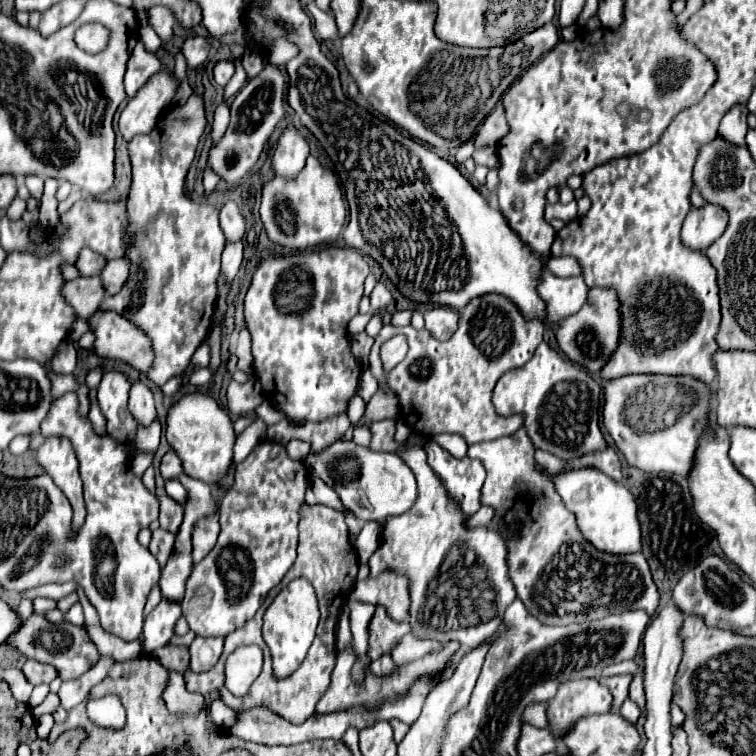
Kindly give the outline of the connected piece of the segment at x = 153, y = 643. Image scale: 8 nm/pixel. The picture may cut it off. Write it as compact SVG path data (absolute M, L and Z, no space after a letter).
M161 598L161 602L147 614L143 626L143 652L153 654L157 648L167 646L173 638L175 622L181 618L181 604Z

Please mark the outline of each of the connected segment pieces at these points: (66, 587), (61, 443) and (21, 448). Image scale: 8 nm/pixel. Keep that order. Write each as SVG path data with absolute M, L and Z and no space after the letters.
M67 582L67 584L63 584L63 586L57 586L57 584L47 584L47 586L41 586L41 588L29 590L29 592L25 592L23 596L25 596L25 598L47 596L47 598L55 598L55 600L59 600L59 598L63 598L63 596L67 596L69 592L75 592L75 590L77 590L77 584L75 584L75 582Z
M51 436L37 450L37 460L44 471L53 478L53 482L65 492L73 506L73 526L85 520L85 504L83 504L83 484L79 478L79 462L75 450L67 438Z
M21 434L21 436L17 436L11 444L9 444L9 450L11 450L11 454L15 454L15 456L19 456L19 454L25 454L27 450L29 450L29 444L31 444L31 434Z

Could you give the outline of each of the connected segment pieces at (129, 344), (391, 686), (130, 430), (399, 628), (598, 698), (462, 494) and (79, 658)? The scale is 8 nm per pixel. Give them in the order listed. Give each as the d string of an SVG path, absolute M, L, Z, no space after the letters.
M99 312L99 316L93 316L91 318L91 324L93 324L95 336L97 336L95 346L93 346L93 350L97 352L97 356L125 360L129 366L137 368L139 372L147 372L151 368L153 358L155 358L153 348L151 348L151 340L129 318L125 318L121 314L115 314L115 312Z
M351 642L345 650L339 650L337 653L337 666L331 676L331 688L325 692L323 700L319 700L317 712L335 712L335 708L347 708L347 704L379 704L379 700L387 700L387 696L395 696L395 692L407 692L407 684L411 684L411 680L417 680L419 676L423 676L423 672L437 672L439 668L443 668L443 664L447 664L447 660L449 658L447 656L441 658L441 650L437 650L437 652L425 654L417 664L419 668L413 668L415 664L399 666L393 674L383 676L383 678L371 674L371 670L367 667L363 682L357 684L351 676L351 668L356 661L353 642Z
M117 370L105 372L101 384L97 386L97 400L107 418L107 432L123 442L131 442L137 430L137 420L127 410L129 388L129 378Z
M375 606L375 614L369 622L369 648L367 656L369 658L379 658L381 654L389 654L391 648L411 632L409 622L397 622L393 620L383 606Z
M581 678L559 684L557 694L547 702L547 720L551 734L559 740L577 720L611 710L611 692L597 680Z
M425 444L425 452L429 456L431 468L437 476L441 476L449 496L453 496L465 512L475 514L481 508L481 486L485 482L485 468L479 460L471 458L453 458L439 444Z
M31 614L29 618L25 618L21 622L21 626L17 628L17 632L13 632L7 638L5 644L15 648L25 658L33 658L37 662L55 666L59 670L61 680L79 678L91 666L95 666L97 660L99 660L99 650L93 644L93 640L89 638L89 634L87 634L87 630L83 626L73 626L69 622L53 624L53 622L49 622L49 620L45 620L43 616L37 616L37 614Z

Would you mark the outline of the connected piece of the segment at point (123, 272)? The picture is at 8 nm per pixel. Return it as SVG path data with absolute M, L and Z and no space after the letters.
M115 258L115 260L109 260L107 262L107 268L103 268L101 272L101 280L103 280L103 286L107 288L107 294L117 294L127 278L129 278L129 266L131 262L127 258Z

